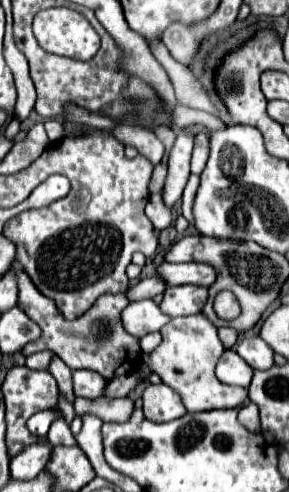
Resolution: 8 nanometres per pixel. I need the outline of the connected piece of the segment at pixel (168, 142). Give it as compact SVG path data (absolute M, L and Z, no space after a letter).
M166 126L156 127L154 133L165 145L165 156L162 158L161 163L167 164L171 148L175 142L175 133Z

